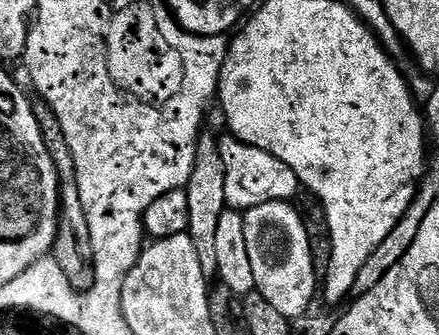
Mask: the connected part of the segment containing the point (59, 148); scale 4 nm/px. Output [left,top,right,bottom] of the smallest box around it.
[32,99,92,292]

